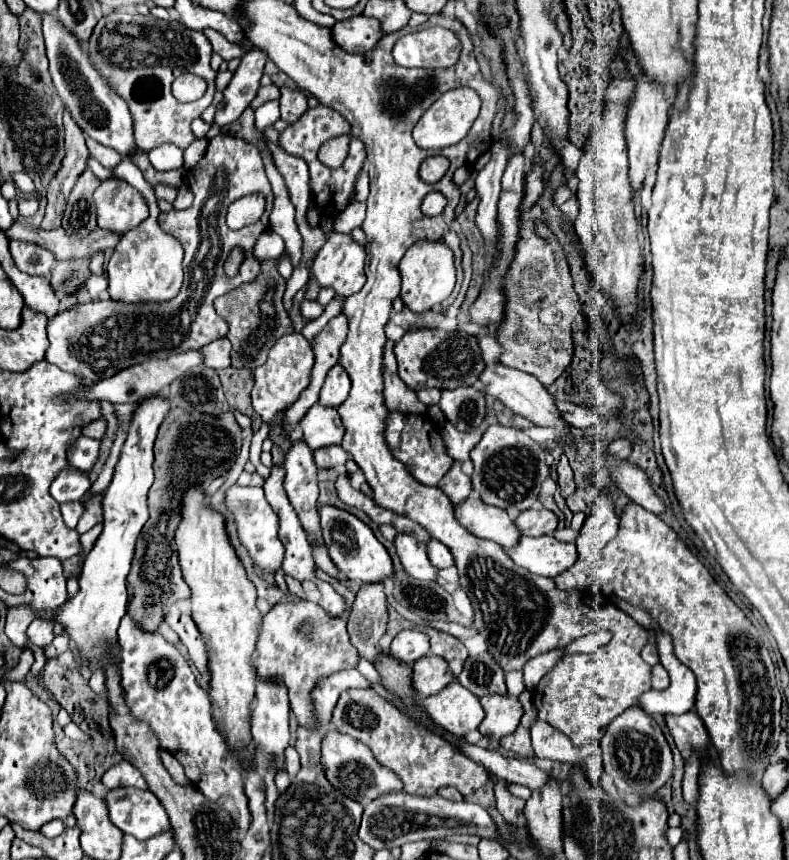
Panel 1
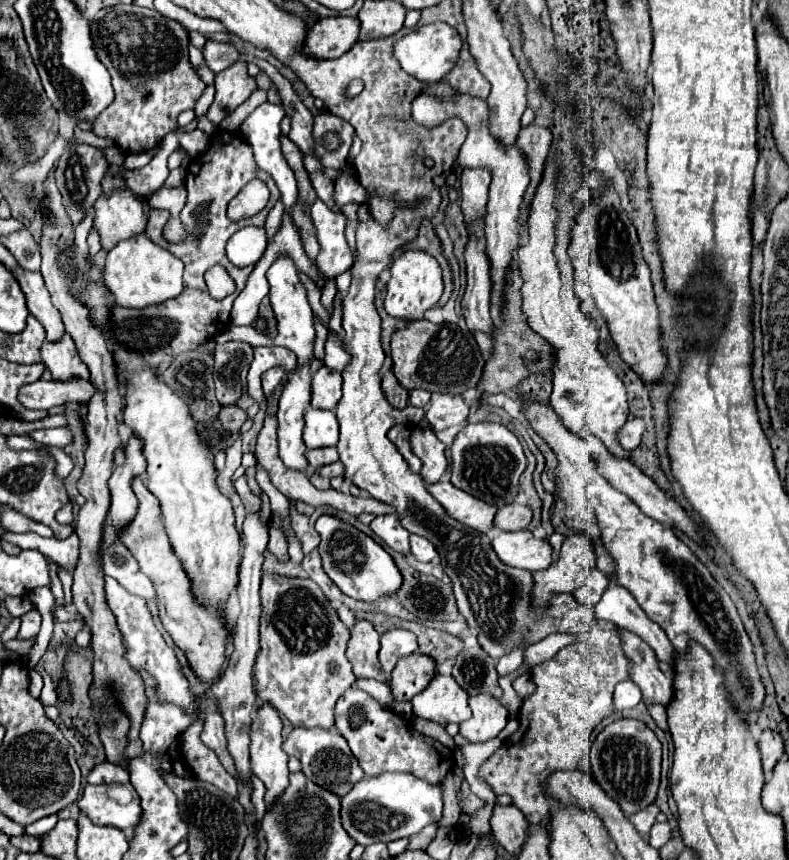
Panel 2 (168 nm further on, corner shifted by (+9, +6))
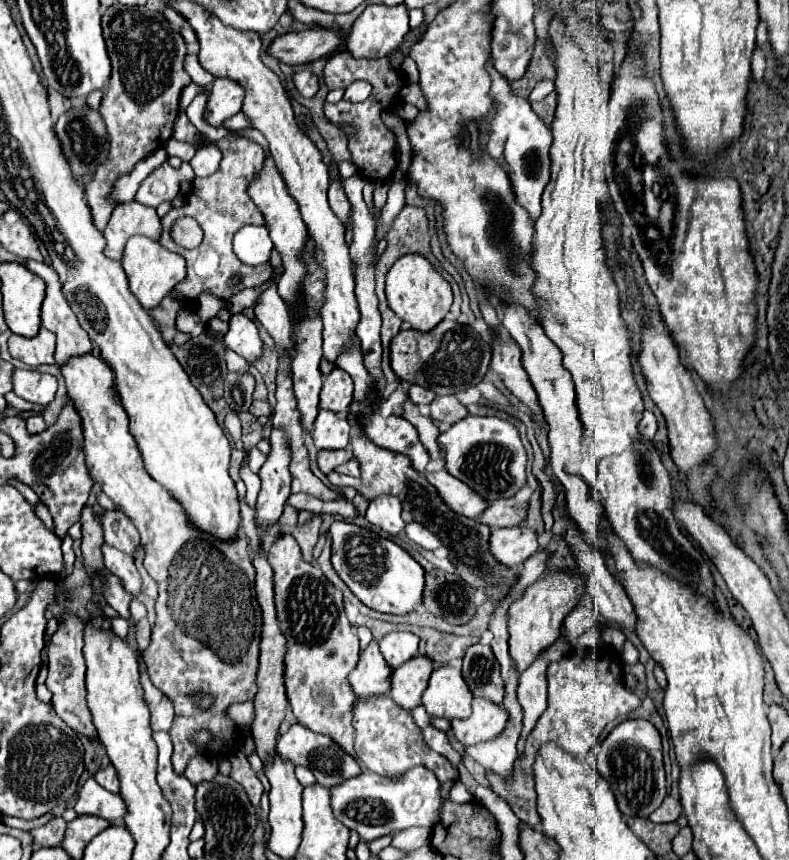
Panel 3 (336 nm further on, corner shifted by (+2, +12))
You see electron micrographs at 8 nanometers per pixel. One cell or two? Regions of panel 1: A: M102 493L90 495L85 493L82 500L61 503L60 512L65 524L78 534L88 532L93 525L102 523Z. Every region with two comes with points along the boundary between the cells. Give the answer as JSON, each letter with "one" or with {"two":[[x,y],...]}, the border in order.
{"A":{"two":[[82,500],[84,510],[78,518],[75,528]]}}

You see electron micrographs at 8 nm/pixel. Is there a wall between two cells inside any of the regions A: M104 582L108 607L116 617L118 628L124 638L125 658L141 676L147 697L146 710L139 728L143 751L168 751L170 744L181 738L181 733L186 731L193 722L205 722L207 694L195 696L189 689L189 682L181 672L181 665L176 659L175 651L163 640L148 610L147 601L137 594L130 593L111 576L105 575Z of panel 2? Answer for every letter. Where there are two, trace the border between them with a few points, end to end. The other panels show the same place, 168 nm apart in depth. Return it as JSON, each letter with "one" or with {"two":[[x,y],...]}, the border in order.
{"A":{"two":[[138,670],[143,667],[153,675],[160,702],[176,703],[194,714],[195,696]]}}

